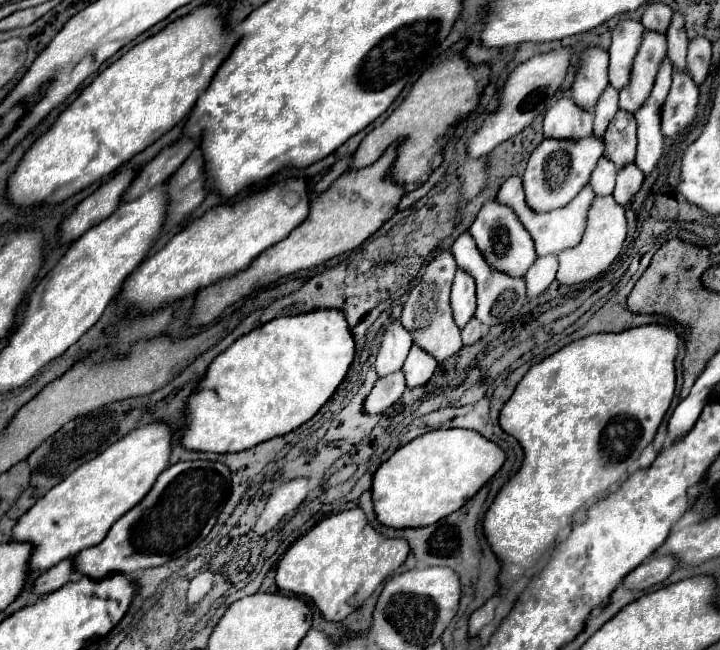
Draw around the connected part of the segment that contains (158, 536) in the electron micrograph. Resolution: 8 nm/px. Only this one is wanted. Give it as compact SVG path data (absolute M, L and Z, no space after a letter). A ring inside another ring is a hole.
M178 461L170 465L154 483L150 493L108 531L106 539L76 555L76 571L92 579L104 579L110 573L134 575L138 569L150 569L182 557L196 547L214 527L232 489L230 469L220 461Z

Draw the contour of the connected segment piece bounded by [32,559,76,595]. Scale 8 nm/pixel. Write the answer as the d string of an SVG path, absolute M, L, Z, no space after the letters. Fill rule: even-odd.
M66 559L62 563L58 563L56 567L48 569L46 573L42 573L36 581L34 581L34 593L36 595L46 595L52 593L56 589L60 589L62 585L66 585L70 579L74 579L74 559Z

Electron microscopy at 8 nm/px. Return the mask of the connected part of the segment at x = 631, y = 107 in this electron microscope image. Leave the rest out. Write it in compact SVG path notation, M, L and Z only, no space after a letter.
M646 31L644 41L634 59L630 85L624 91L620 91L620 109L636 113L636 109L644 105L648 93L652 91L652 81L656 81L660 61L664 61L664 57L666 57L666 37Z

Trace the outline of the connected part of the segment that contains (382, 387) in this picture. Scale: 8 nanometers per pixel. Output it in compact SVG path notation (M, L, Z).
M402 371L378 379L372 393L364 401L364 413L368 415L384 413L388 407L392 407L402 397L404 389L406 389L406 381L404 381Z

